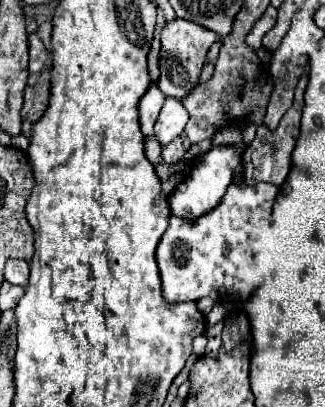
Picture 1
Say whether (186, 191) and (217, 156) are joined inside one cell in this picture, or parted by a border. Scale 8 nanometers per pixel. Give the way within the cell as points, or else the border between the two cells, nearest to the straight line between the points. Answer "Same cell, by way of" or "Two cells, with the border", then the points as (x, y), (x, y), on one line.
Same cell, by way of (187, 192)

